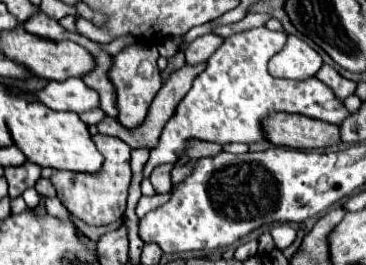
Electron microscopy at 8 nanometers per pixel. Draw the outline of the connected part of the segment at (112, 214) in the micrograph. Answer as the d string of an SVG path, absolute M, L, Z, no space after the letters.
M101 133L93 135L93 143L99 149L99 153L105 157L103 167L99 171L95 173L55 171L49 181L55 185L59 201L71 211L71 215L85 221L87 225L109 225L119 221L125 213L127 189L131 183L131 167L129 167L131 147L119 137L107 137Z

